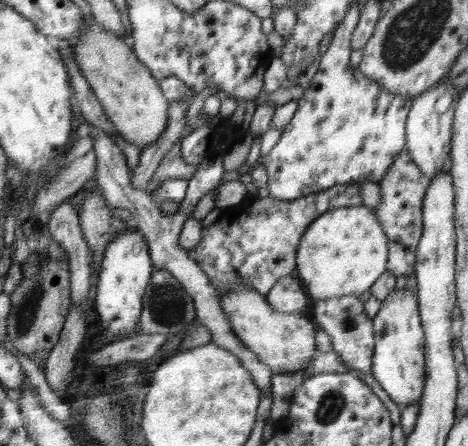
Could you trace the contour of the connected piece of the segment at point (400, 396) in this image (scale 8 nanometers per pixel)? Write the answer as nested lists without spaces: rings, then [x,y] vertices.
[[[406,287],[392,289],[372,323],[375,337],[373,378],[398,406],[405,408],[409,404],[420,402],[425,381],[425,339],[417,292]]]

